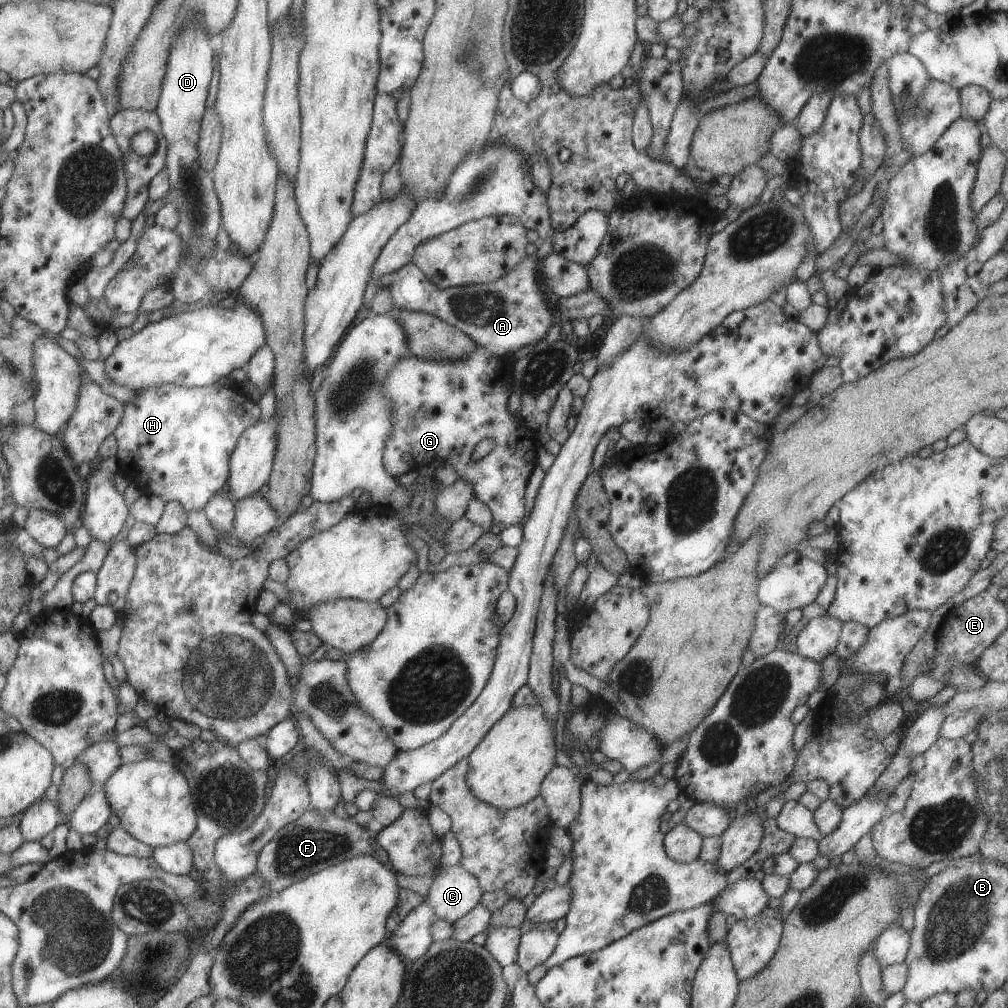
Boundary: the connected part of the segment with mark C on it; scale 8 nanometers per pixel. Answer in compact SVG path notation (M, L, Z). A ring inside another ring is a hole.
M455 865L440 870L424 900L433 908L437 919L453 925L477 906L482 894L477 878Z

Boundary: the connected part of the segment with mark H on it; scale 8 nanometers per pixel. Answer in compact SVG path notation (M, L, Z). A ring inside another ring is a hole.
M165 384L135 391L135 400L124 404L124 414L112 433L117 441L116 458L131 481L142 492L156 495L165 503L176 501L187 512L201 511L209 498L225 489L229 460L236 441L260 418L257 404L233 387L211 384L203 387L179 387Z

